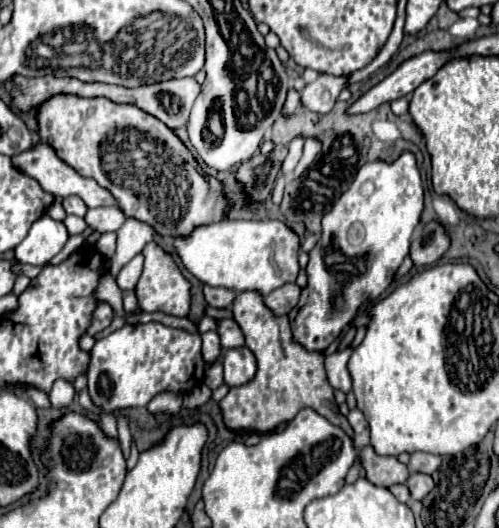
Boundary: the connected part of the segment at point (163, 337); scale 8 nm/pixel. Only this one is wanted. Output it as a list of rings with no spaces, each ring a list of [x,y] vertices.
[[[149,322],[149,324],[137,324],[137,326],[125,324],[119,330],[95,342],[91,350],[89,370],[87,370],[87,378],[89,378],[87,388],[95,404],[99,404],[107,412],[115,412],[123,408],[147,406],[151,398],[163,392],[179,392],[179,394],[189,392],[193,386],[201,384],[203,372],[205,372],[205,362],[201,358],[201,336],[197,332],[171,328],[161,322]]]

